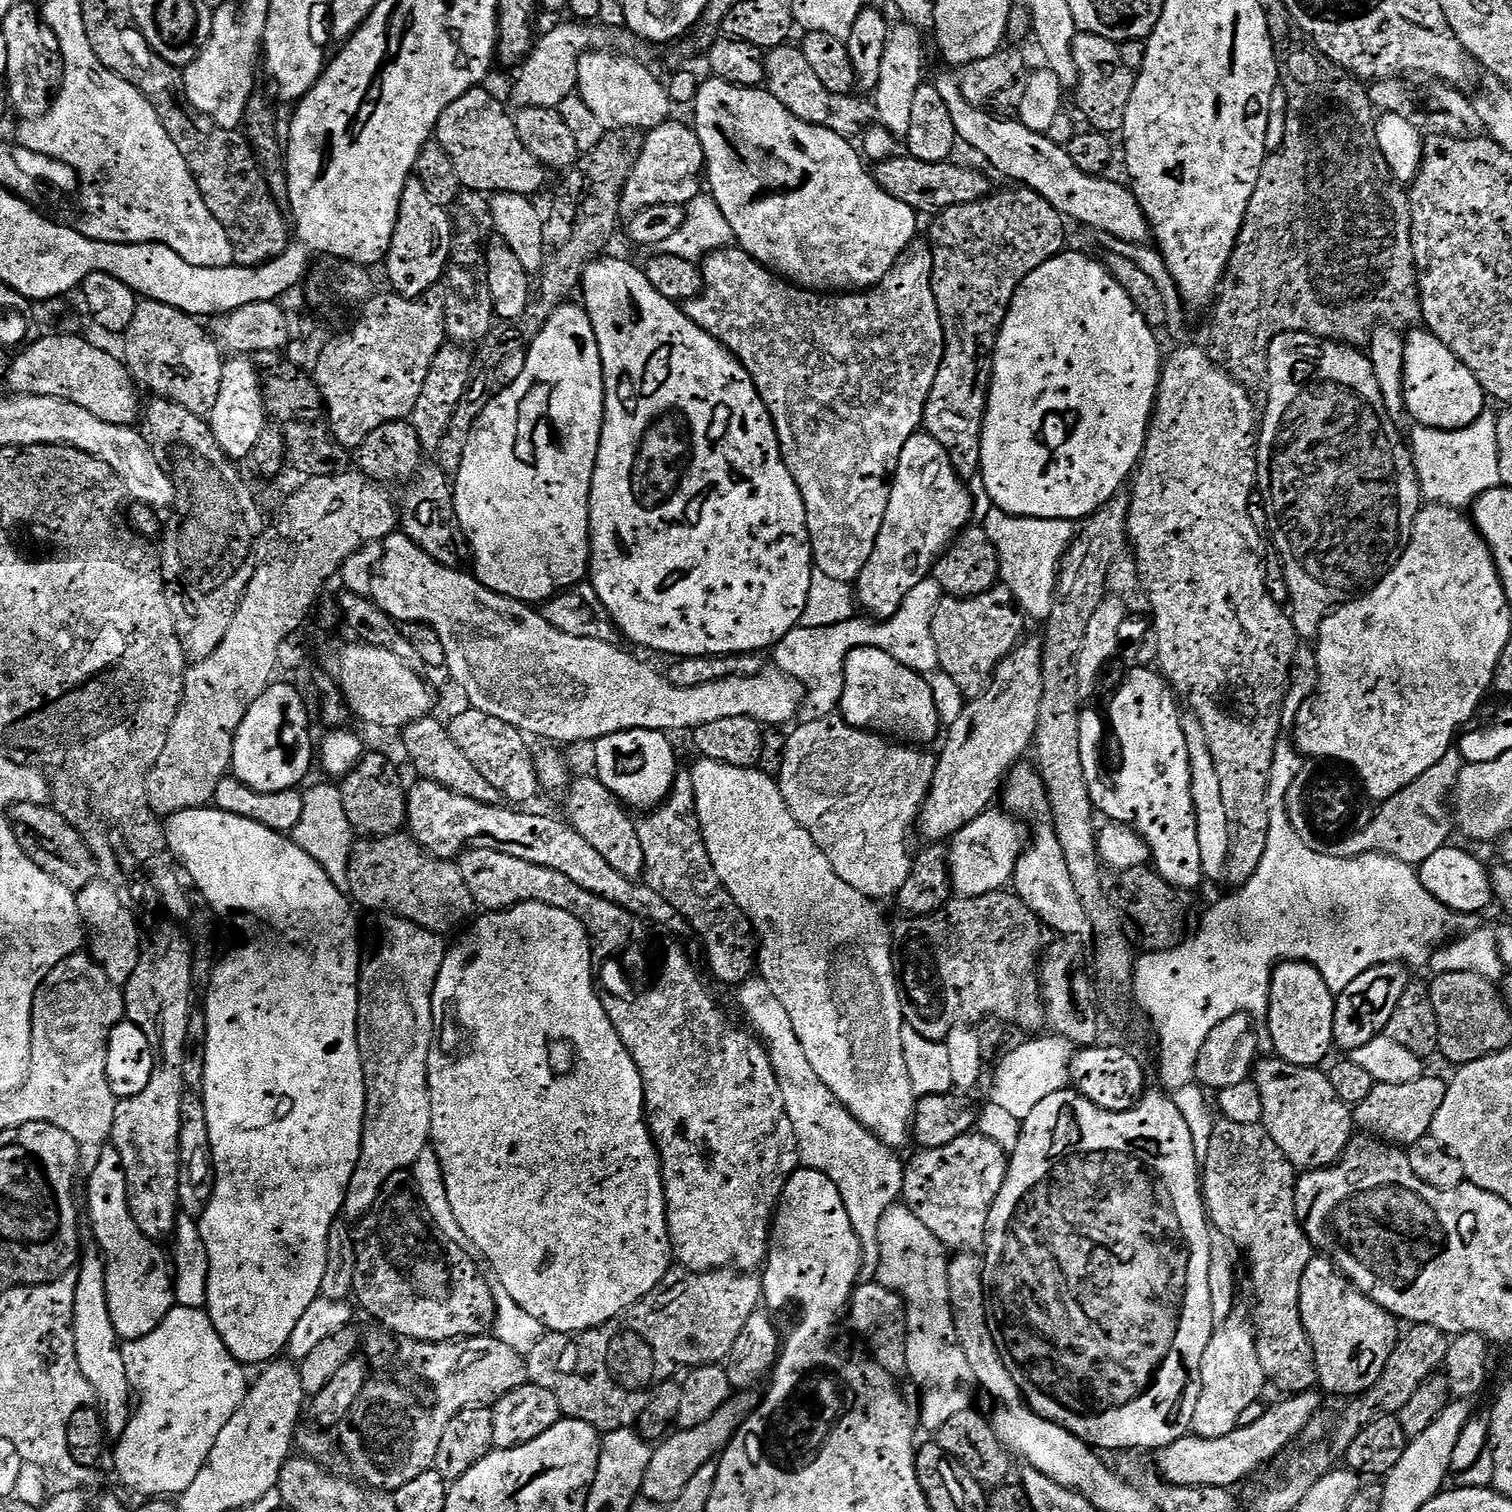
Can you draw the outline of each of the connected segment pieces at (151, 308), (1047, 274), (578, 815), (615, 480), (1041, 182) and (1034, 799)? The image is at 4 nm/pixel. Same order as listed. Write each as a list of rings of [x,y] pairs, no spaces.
[[[141,299],[136,305],[134,310],[134,322],[130,322],[130,326],[122,334],[122,340],[124,340],[124,352],[122,351],[122,359],[125,364],[128,365],[129,372],[136,377],[137,381],[145,389],[153,388],[157,397],[172,400],[178,406],[186,406],[186,410],[190,410],[190,414],[195,416],[202,416],[205,418],[211,417],[214,410],[214,402],[218,402],[218,390],[222,390],[222,370],[224,369],[225,357],[220,356],[222,353],[221,345],[218,343],[217,337],[213,335],[211,331],[208,332],[203,328],[201,321],[195,316],[187,316],[182,310],[178,310],[174,306],[166,306],[162,302],[154,302],[153,300]]]
[[[1071,250],[1061,252],[1059,256],[1056,256],[1050,262],[1038,266],[1038,270],[1034,270],[1021,282],[1020,289],[1014,294],[1010,310],[1006,314],[1004,324],[1000,328],[998,342],[996,343],[996,353],[992,355],[992,381],[988,384],[988,405],[984,411],[984,425],[982,426],[982,462],[980,463],[979,479],[981,481],[984,480],[984,492],[992,499],[991,503],[995,505],[995,507],[1000,508],[1011,516],[1080,522],[1089,516],[1093,516],[1115,492],[1119,492],[1125,487],[1126,481],[1135,473],[1140,463],[1140,458],[1144,455],[1144,445],[1148,443],[1148,429],[1151,425],[1156,406],[1156,394],[1160,390],[1162,355],[1160,356],[1160,344],[1156,341],[1156,336],[1157,333],[1146,322],[1146,318],[1142,318],[1142,314],[1138,314],[1138,310],[1134,306],[1130,294],[1126,294],[1126,290],[1122,290],[1122,286],[1118,286],[1118,282],[1108,273],[1107,267],[1105,267],[1101,261],[1099,264],[1098,261],[1091,260],[1090,257],[1083,256],[1080,252],[1071,252]]]
[[[595,775],[580,776],[571,781],[566,789],[568,795],[568,813],[566,819],[598,854],[602,854],[603,860],[618,874],[631,880],[640,880],[644,875],[644,859],[642,858],[642,841],[638,839],[637,821],[631,820],[629,809],[616,797]]]
[[[601,258],[593,260],[584,271],[582,281],[582,307],[588,313],[590,322],[594,326],[594,338],[598,338],[598,350],[602,358],[602,370],[604,371],[604,425],[600,435],[600,445],[596,455],[596,465],[592,475],[592,489],[588,499],[588,530],[590,533],[590,583],[594,590],[598,590],[598,598],[602,598],[602,606],[612,616],[619,635],[624,636],[632,644],[637,644],[640,648],[649,648],[652,652],[665,652],[671,658],[683,658],[685,656],[733,656],[736,652],[760,652],[764,648],[771,649],[775,646],[787,632],[797,627],[802,618],[802,610],[806,610],[806,594],[810,594],[810,578],[814,571],[812,562],[812,543],[808,537],[808,527],[806,526],[806,506],[802,502],[802,494],[790,474],[786,470],[784,459],[780,453],[780,443],[778,434],[774,430],[774,422],[770,418],[768,408],[762,402],[750,374],[746,371],[740,361],[732,353],[728,352],[717,342],[706,330],[702,330],[692,319],[684,313],[683,307],[677,301],[662,298],[658,290],[650,284],[645,269],[638,266],[635,268],[628,260],[608,260]]]
[[[944,72],[934,80],[942,102],[950,109],[950,119],[954,121],[957,141],[968,148],[973,148],[990,167],[1001,172],[1008,182],[1034,190],[1050,206],[1059,210],[1060,215],[1069,221],[1077,220],[1080,224],[1096,232],[1105,232],[1119,240],[1131,244],[1142,244],[1149,239],[1150,229],[1140,203],[1131,187],[1115,184],[1104,176],[1082,174],[1070,158],[1067,147],[1050,142],[1043,132],[1035,132],[1022,126],[1019,119],[1001,118],[983,107],[966,102],[962,98],[959,79]]]
[[[1021,762],[1008,773],[1002,788],[1003,807],[1013,817],[1025,816],[1026,819],[1040,824],[1032,832],[1032,845],[1029,848],[1027,845],[1021,851],[1016,863],[1016,895],[1040,919],[1045,929],[1053,928],[1054,931],[1061,932],[1064,935],[1061,937],[1064,938],[1076,938],[1072,936],[1080,936],[1083,932],[1085,935],[1089,931],[1088,919],[1082,910],[1082,902],[1078,902],[1078,894],[1074,891],[1066,858],[1062,858],[1062,846],[1058,842],[1056,827],[1049,822],[1048,791],[1039,771],[1031,763]]]

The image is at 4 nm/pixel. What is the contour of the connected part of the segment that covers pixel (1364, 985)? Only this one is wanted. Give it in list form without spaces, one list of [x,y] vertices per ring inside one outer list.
[[[1400,962],[1379,964],[1366,970],[1366,974],[1358,974],[1358,978],[1354,978],[1354,982],[1350,982],[1350,986],[1336,996],[1332,1042],[1337,1049],[1344,1051],[1341,1053],[1351,1054],[1358,1050],[1358,1046],[1366,1046],[1366,1042],[1384,1035],[1390,1017],[1409,986],[1407,971],[1409,969]]]

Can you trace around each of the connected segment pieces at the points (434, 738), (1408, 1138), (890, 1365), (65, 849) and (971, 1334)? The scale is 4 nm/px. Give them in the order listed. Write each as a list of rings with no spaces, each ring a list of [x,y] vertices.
[[[435,715],[423,716],[421,720],[410,721],[402,730],[404,748],[416,767],[415,775],[438,782],[446,786],[446,790],[462,794],[462,798],[474,798],[474,802],[499,805],[502,800],[500,792],[494,790],[494,785],[487,778],[482,778],[482,773],[470,763],[470,758],[466,758],[465,752],[458,750],[454,738],[450,738],[447,723],[443,719],[436,719]]]
[[[1425,1074],[1414,1082],[1406,1082],[1402,1086],[1377,1084],[1370,1090],[1370,1095],[1355,1105],[1354,1124],[1361,1133],[1375,1136],[1393,1146],[1411,1146],[1432,1131],[1434,1114],[1438,1114],[1438,1106],[1442,1106],[1442,1098],[1446,1098],[1447,1083],[1436,1076]]]
[[[873,1282],[873,1284],[857,1283],[852,1292],[852,1301],[848,1304],[847,1319],[852,1319],[852,1328],[868,1343],[871,1355],[877,1364],[880,1364],[900,1378],[907,1373],[906,1342],[908,1341],[908,1310],[904,1297],[888,1288],[885,1284]]]
[[[22,802],[7,809],[6,815],[16,830],[22,850],[26,850],[29,858],[42,866],[46,874],[73,890],[84,888],[91,880],[97,879],[98,865],[91,850],[78,832],[66,822],[66,818],[56,813],[53,807],[48,804]]]
[[[960,1250],[948,1261],[948,1289],[954,1314],[954,1326],[958,1334],[958,1342],[966,1354],[966,1362],[970,1362],[972,1379],[977,1385],[981,1384],[994,1399],[1000,1400],[1001,1405],[1012,1406],[1021,1399],[1018,1386],[1000,1357],[994,1334],[990,1334],[988,1321],[988,1293],[984,1290],[984,1266],[979,1255],[972,1250]]]

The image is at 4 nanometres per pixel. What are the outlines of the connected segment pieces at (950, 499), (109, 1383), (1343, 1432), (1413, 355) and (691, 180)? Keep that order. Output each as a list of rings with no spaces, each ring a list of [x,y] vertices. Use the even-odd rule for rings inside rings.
[[[917,430],[906,442],[891,485],[890,502],[874,554],[870,554],[870,562],[862,566],[862,574],[854,582],[859,607],[877,621],[890,619],[902,606],[906,594],[918,582],[931,577],[936,559],[969,527],[968,519],[972,516],[969,485],[954,470],[946,450],[923,430]]]
[[[99,1247],[83,1253],[75,1269],[78,1286],[74,1290],[74,1346],[78,1364],[84,1377],[90,1382],[99,1411],[104,1417],[104,1431],[109,1437],[119,1438],[126,1430],[128,1419],[134,1411],[134,1393],[126,1374],[126,1362],[120,1349],[122,1341],[116,1335],[114,1322],[110,1322],[110,1306],[106,1302],[106,1290],[110,1279],[105,1257]]]
[[[1413,1324],[1401,1335],[1396,1342],[1394,1354],[1390,1354],[1390,1362],[1386,1370],[1382,1370],[1382,1378],[1374,1382],[1370,1391],[1363,1396],[1353,1399],[1352,1404],[1340,1416],[1336,1429],[1332,1432],[1332,1452],[1336,1456],[1343,1457],[1348,1451],[1350,1442],[1358,1438],[1363,1428],[1378,1416],[1390,1416],[1398,1414],[1406,1402],[1410,1402],[1414,1390],[1422,1386],[1428,1377],[1435,1376],[1443,1369],[1444,1359],[1448,1353],[1450,1337],[1448,1333],[1438,1330],[1432,1324]]]
[[[1427,330],[1409,332],[1412,333],[1407,333],[1404,342],[1404,406],[1407,415],[1412,415],[1417,425],[1438,428],[1442,432],[1470,426],[1486,410],[1486,394],[1478,378],[1474,378],[1474,374],[1470,374],[1470,370],[1466,370],[1466,366],[1438,342],[1434,333]]]
[[[670,118],[651,128],[644,136],[642,154],[631,171],[620,198],[620,211],[625,217],[637,216],[642,209],[654,205],[686,206],[701,195],[698,180],[705,173],[705,151],[698,140],[696,130],[688,123],[676,122]]]

